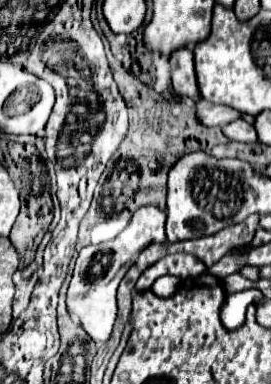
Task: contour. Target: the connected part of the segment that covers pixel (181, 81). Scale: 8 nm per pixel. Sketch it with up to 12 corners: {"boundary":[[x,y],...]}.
{"boundary":[[193,48],[169,56],[175,94],[199,100]]}

